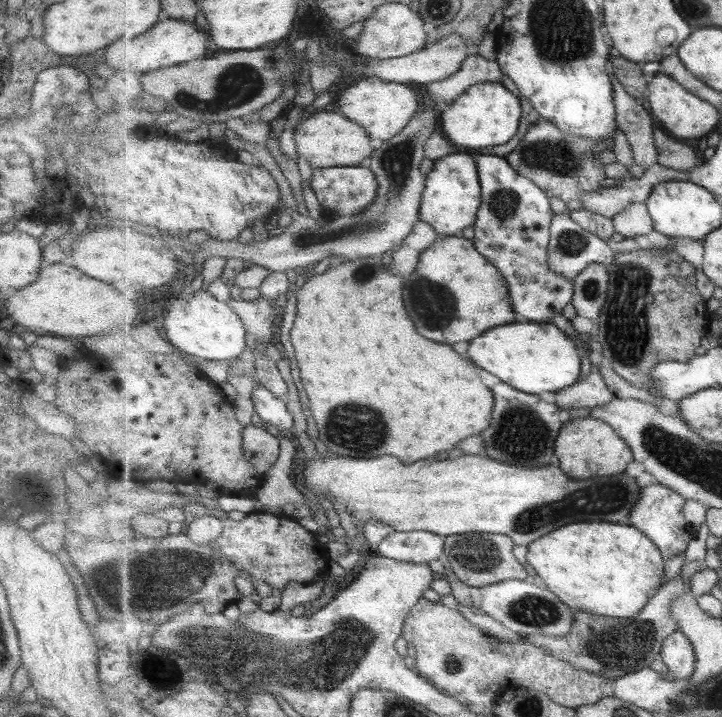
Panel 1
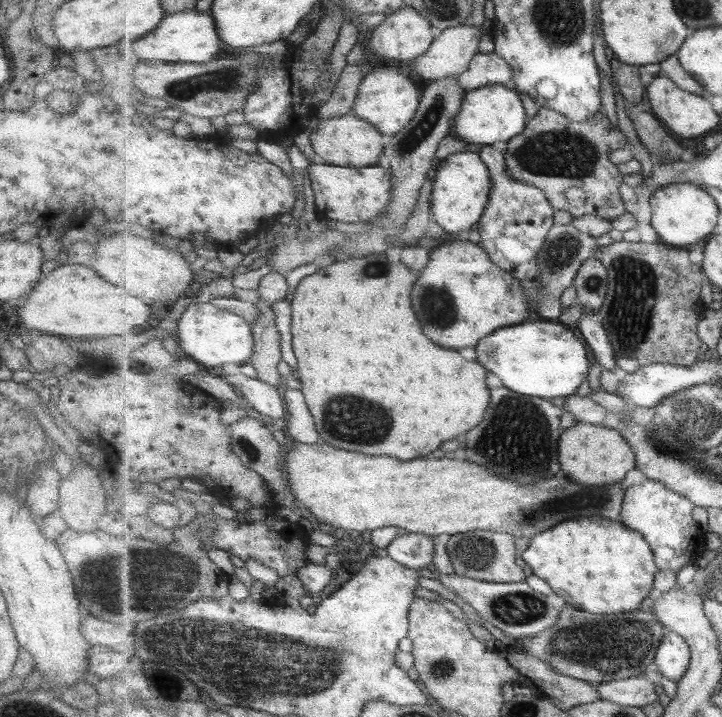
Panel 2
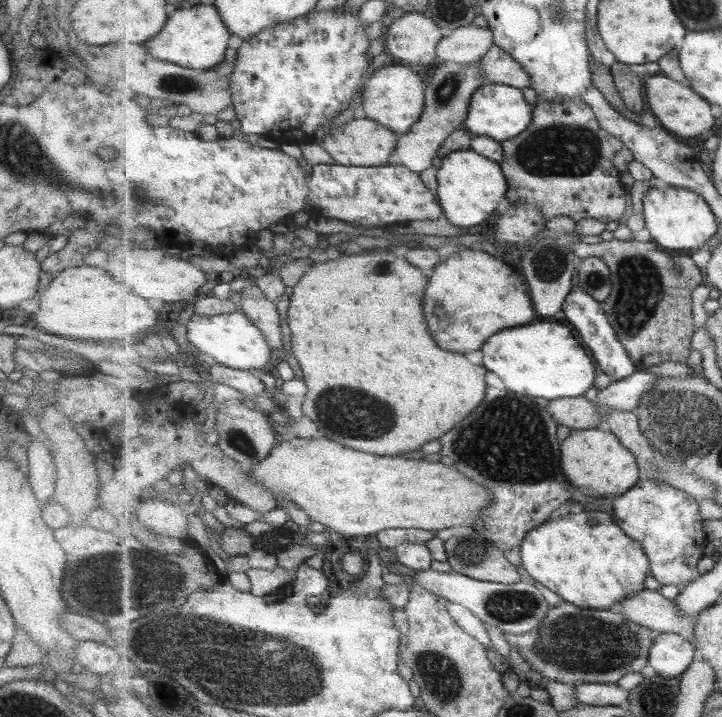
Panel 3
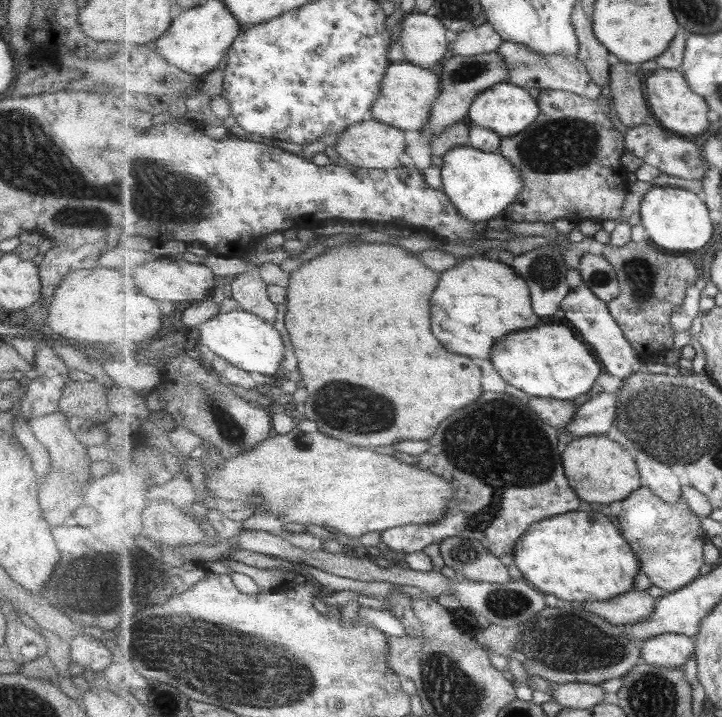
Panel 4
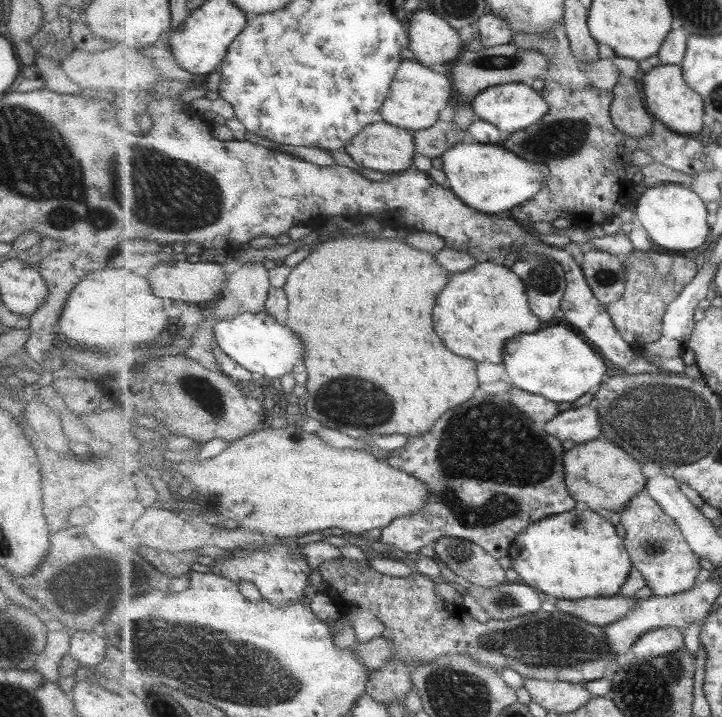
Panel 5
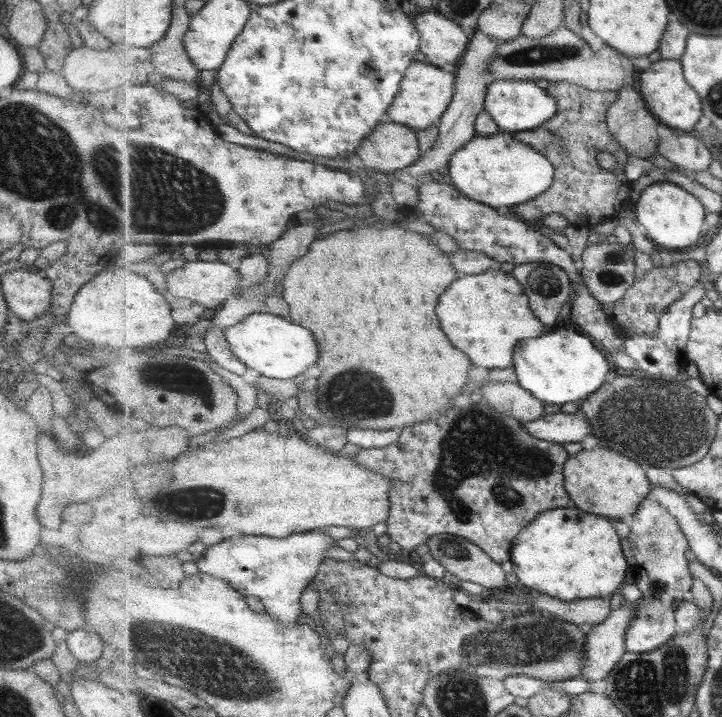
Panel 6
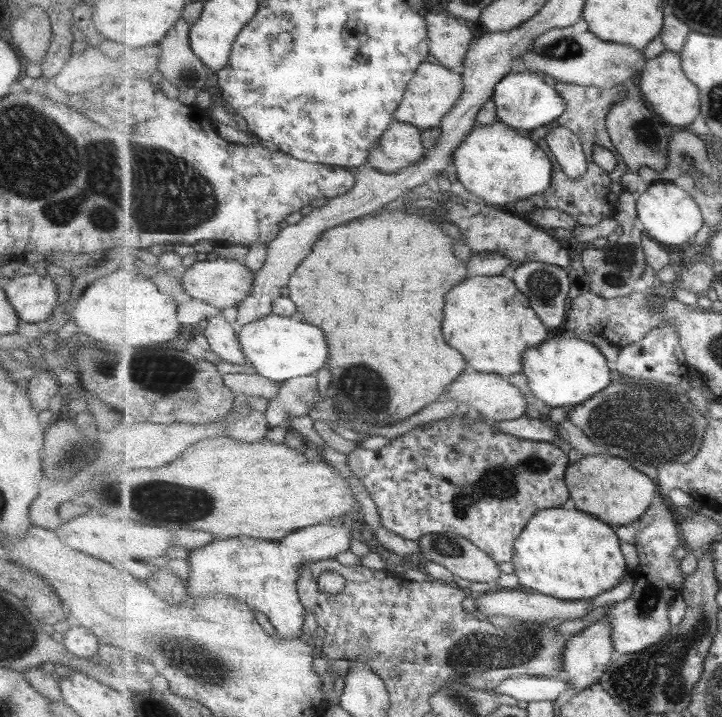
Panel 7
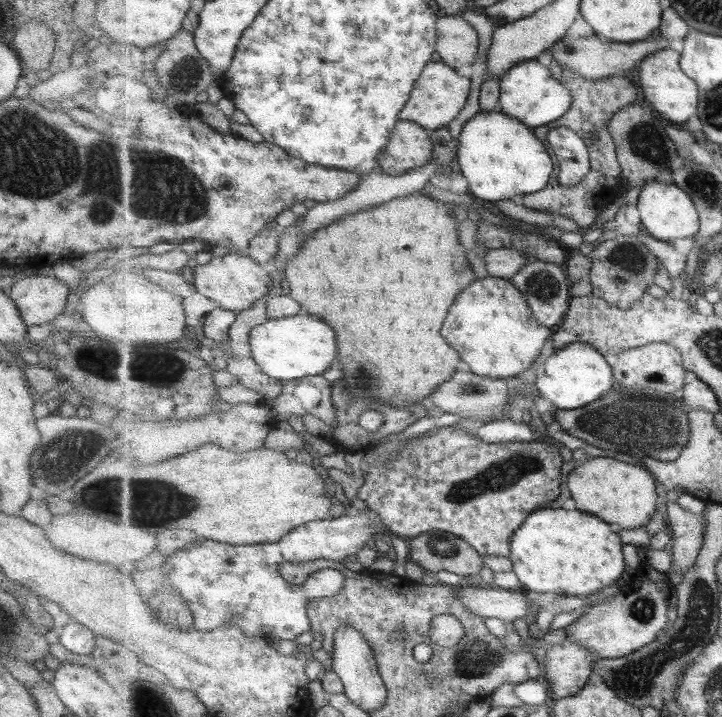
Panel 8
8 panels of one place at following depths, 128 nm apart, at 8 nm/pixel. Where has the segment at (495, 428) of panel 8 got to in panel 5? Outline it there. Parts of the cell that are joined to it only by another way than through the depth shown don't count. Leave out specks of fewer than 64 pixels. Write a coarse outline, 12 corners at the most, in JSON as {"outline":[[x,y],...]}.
{"outline":[[593,402],[572,407],[545,429],[578,446],[603,434]]}

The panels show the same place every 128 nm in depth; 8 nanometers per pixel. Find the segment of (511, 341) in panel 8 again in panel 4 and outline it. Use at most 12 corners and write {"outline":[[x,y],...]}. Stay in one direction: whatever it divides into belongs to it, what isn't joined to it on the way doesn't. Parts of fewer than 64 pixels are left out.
{"outline":[[466,252],[433,296],[449,352],[492,360],[539,326],[511,263]]}

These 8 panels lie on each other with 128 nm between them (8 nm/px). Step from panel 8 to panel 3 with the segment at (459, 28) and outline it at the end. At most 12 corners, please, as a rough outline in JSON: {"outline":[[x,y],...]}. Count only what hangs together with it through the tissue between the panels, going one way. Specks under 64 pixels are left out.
{"outline":[[419,12],[388,21],[385,52],[421,66],[437,62],[447,33]]}

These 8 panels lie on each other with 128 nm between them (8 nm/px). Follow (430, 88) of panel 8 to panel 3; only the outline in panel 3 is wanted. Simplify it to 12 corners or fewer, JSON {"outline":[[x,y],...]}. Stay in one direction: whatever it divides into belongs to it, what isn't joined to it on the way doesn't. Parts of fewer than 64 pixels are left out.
{"outline":[[411,68],[375,71],[359,114],[408,133],[427,84]]}

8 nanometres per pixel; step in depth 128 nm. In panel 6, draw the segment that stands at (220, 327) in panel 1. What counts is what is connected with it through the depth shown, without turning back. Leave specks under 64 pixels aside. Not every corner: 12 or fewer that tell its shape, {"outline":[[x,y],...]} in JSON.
{"outline":[[266,310],[225,330],[257,375],[296,379],[321,356],[315,334]]}

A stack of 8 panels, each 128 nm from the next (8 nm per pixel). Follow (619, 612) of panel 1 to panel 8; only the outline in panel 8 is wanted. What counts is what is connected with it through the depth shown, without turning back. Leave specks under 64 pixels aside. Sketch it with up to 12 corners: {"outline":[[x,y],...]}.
{"outline":[[534,511],[512,540],[524,590],[589,596],[627,570],[600,517]]}

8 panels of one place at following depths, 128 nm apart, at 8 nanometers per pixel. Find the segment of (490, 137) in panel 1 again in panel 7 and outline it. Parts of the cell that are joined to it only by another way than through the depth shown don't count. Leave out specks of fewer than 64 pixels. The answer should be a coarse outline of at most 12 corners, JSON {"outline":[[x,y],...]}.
{"outline":[[537,72],[503,78],[492,96],[498,120],[535,130],[568,106]]}

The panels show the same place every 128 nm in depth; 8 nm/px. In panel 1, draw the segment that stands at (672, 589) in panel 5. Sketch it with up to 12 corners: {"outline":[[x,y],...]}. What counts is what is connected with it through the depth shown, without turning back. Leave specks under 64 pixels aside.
{"outline":[[653,481],[642,488],[632,525],[665,561],[684,553],[697,529],[686,499]]}

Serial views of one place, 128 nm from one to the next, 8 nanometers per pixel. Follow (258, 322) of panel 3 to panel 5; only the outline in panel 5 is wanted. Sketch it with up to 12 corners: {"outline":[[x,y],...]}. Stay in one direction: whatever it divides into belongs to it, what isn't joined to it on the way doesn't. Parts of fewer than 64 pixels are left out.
{"outline":[[247,262],[227,286],[249,313],[267,313],[268,262]]}

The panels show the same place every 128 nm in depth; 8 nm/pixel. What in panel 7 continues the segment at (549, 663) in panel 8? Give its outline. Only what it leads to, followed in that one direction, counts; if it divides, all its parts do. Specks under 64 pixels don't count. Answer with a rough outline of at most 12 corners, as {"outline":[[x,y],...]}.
{"outline":[[602,616],[569,638],[562,675],[580,692],[600,682],[615,650]]}

